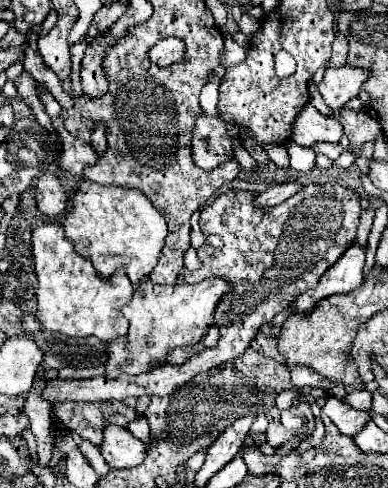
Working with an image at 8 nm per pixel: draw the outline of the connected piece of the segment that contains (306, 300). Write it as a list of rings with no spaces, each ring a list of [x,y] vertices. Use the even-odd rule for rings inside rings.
[[[354,241],[342,253],[342,257],[330,269],[326,269],[326,273],[322,275],[318,285],[314,289],[308,289],[306,293],[302,293],[292,303],[292,307],[298,313],[304,313],[304,311],[312,309],[324,297],[330,297],[334,293],[348,293],[348,291],[356,289],[364,281],[364,279],[360,279],[364,261],[366,261],[366,245],[360,245],[358,241]]]

